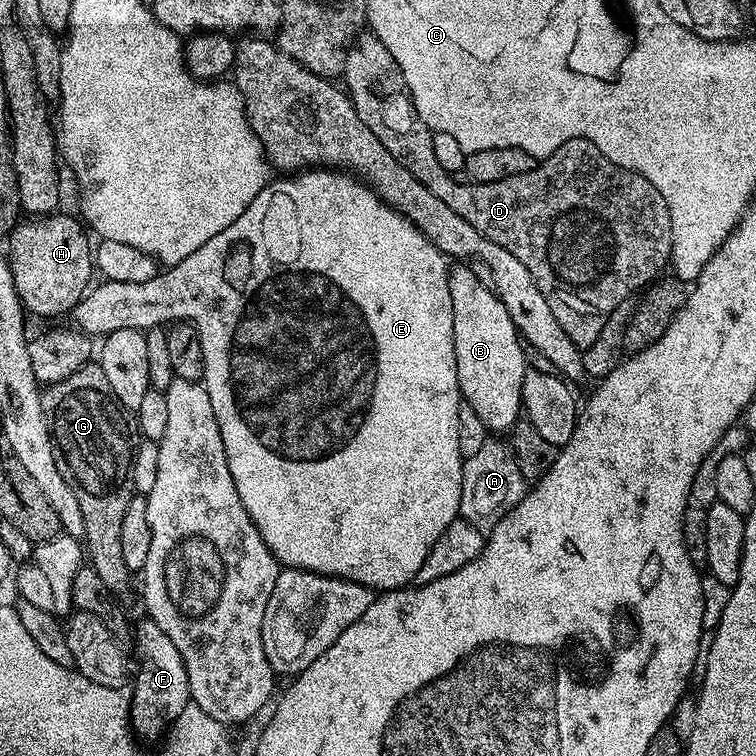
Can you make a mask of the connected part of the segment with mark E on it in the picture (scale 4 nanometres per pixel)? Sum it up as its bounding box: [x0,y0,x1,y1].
[70,168,465,590]

